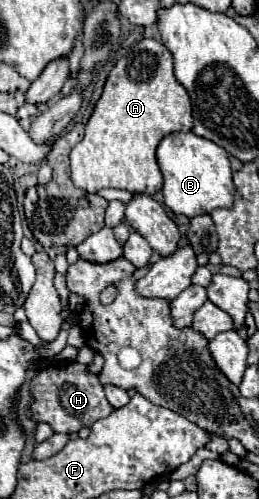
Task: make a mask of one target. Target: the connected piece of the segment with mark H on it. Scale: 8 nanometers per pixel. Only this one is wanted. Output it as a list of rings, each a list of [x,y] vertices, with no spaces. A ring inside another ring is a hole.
[[[53,363],[43,367],[31,381],[31,395],[33,419],[49,423],[55,433],[77,433],[113,411],[97,375],[87,373],[87,367],[81,363]]]

